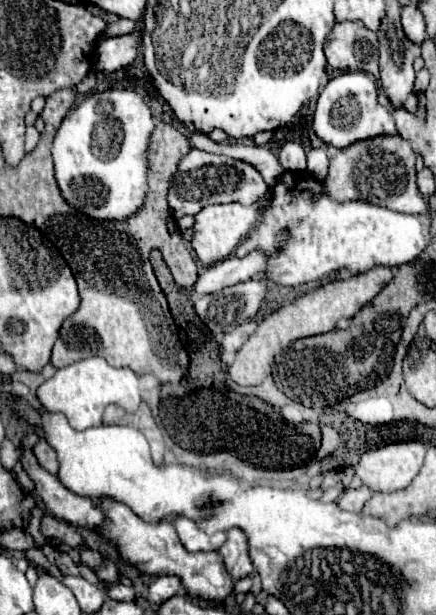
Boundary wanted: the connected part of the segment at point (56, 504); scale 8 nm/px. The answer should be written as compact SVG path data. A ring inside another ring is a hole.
M19 444L17 450L19 450L19 460L23 464L23 470L27 470L29 478L35 482L35 492L39 494L45 508L55 518L63 518L69 524L87 530L93 530L95 526L103 524L105 516L91 498L83 498L67 490L57 476L43 470L39 462L35 462L35 454L31 454L31 448L23 448Z

